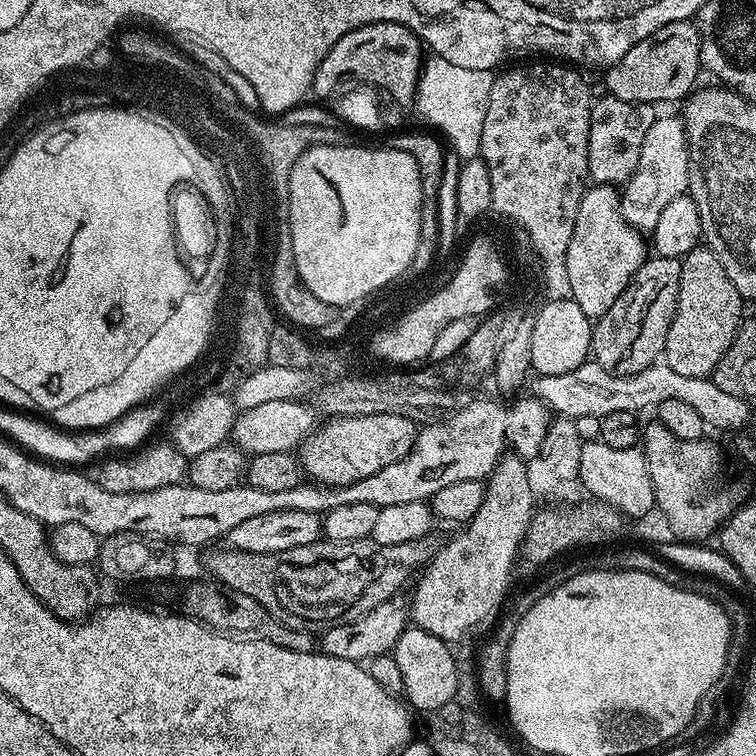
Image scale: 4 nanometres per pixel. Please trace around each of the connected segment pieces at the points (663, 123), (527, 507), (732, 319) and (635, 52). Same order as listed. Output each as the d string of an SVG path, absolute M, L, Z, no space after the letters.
M657 117L646 132L642 151L634 174L622 186L620 192L620 213L632 228L650 232L656 228L658 217L666 206L678 196L685 195L689 182L689 152L681 117Z
M515 454L500 457L496 469L487 477L484 501L478 514L474 514L474 518L468 521L463 530L457 531L460 533L449 544L441 543L432 561L419 573L420 581L412 592L412 604L410 600L410 620L415 627L434 634L442 641L453 642L462 639L467 632L474 631L479 624L486 623L492 615L495 617L501 611L509 595L508 583L512 580L512 567L516 560L518 564L518 553L534 515L532 484L528 481L528 468L524 464L527 463Z
M698 246L687 252L680 265L682 274L676 313L666 334L662 360L670 366L670 370L686 374L686 378L711 377L718 362L722 362L722 354L726 354L734 342L734 334L740 329L746 304L740 299L734 282L730 282L730 274L726 274L722 262L718 262L707 246Z
M679 20L678 22L670 22L665 28L659 28L650 38L630 46L630 50L626 50L626 54L622 54L618 63L611 65L603 73L603 76L604 84L608 87L605 88L607 95L622 98L622 102L661 106L660 104L668 104L671 100L681 99L680 101L683 101L697 87L696 79L702 76L700 35L695 23L692 20Z

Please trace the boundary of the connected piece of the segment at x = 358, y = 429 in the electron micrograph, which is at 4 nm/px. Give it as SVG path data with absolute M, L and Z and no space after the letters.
M398 414L333 416L325 419L302 441L298 449L303 475L318 485L341 488L362 478L370 478L370 474L378 474L378 470L398 462L412 449L418 431L417 425L412 425L412 420L411 415Z

